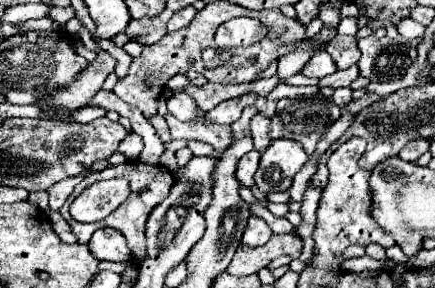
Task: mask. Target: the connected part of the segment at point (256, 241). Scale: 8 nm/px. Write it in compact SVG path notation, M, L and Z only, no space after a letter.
M250 217L248 219L248 225L246 225L246 231L242 235L242 243L248 245L248 247L260 247L270 237L272 237L272 231L266 225L266 221L264 219L258 219L258 217Z

